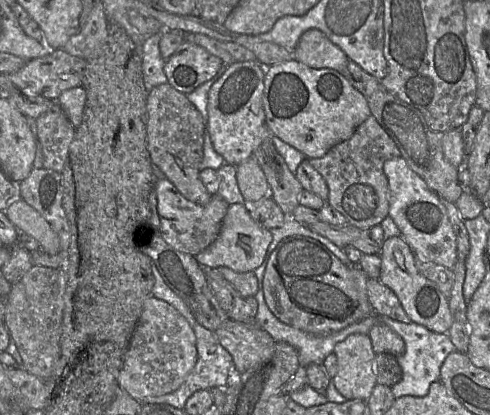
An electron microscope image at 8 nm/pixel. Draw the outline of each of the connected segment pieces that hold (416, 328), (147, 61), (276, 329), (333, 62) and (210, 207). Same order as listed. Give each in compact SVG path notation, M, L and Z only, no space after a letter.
M378 316L383 322L396 332L404 341L405 351L397 357L402 368L402 378L392 388L395 398L406 395L424 396L428 393L430 385L440 381L441 366L446 357L456 350L447 333L436 333L425 326L416 323L403 323L387 316Z
M157 33L146 38L141 47L144 85L148 92L158 85L167 83L164 72L165 60L159 48L161 35L162 33Z
M265 255L262 264L253 271L258 280L258 291L255 295L258 311L255 324L269 333L276 342L286 342L292 345L298 352L300 367L306 368L310 364L322 365L325 358L334 353L336 344L351 335L349 326L338 332L320 336L304 332L280 321L269 309L262 289L269 257L270 255Z
M316 28L309 29L301 35L294 50L294 57L311 68L332 68L342 75L349 61L343 50Z
M168 179L155 182L160 231L165 242L176 250L196 256L218 237L229 204L218 194L205 205L186 199Z

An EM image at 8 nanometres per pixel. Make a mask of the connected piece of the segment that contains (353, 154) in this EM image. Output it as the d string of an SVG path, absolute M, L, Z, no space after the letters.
M370 115L361 123L353 135L333 146L323 157L309 159L329 188L326 204L339 211L347 223L370 230L389 215L389 183L384 173L387 160L400 157L395 142Z

